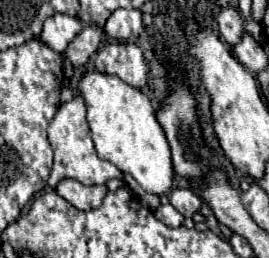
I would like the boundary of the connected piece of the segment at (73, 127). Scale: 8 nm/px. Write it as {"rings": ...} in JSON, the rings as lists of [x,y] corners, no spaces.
{"rings":[[[78,95],[72,101],[60,105],[56,117],[52,119],[52,123],[48,125],[48,141],[54,149],[54,167],[48,179],[48,185],[51,188],[56,188],[56,185],[70,177],[76,179],[84,185],[104,185],[106,181],[114,179],[114,177],[122,177],[122,171],[118,167],[114,167],[110,161],[102,161],[96,155],[92,137],[90,137],[90,129],[86,123],[86,103],[84,99]]]}

